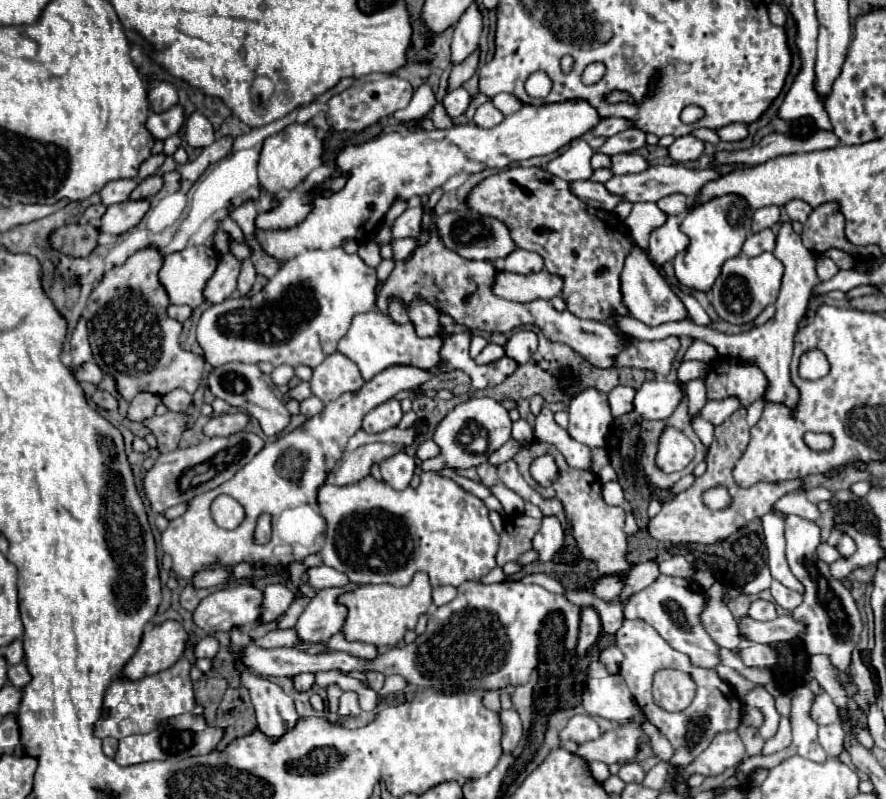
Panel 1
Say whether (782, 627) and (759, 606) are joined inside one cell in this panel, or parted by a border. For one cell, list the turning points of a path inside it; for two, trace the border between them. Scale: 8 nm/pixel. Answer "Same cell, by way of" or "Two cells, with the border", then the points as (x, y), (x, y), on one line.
Two cells, with the border (748, 616), (750, 616), (752, 619), (755, 619), (756, 621), (763, 622), (777, 619), (779, 616)

